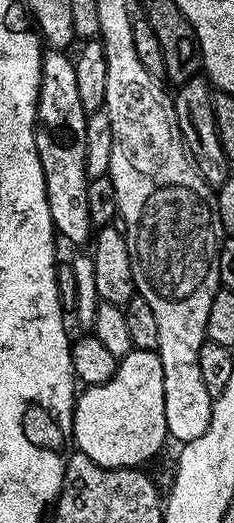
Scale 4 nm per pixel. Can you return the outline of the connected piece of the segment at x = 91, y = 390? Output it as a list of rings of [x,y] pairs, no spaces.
[[[134,348],[125,357],[119,359],[118,369],[112,374],[112,378],[108,378],[108,382],[103,384],[91,384],[83,387],[77,393],[74,401],[74,430],[72,433],[72,440],[76,443],[77,451],[88,454],[88,458],[92,462],[96,462],[105,468],[142,468],[146,463],[165,446],[168,441],[168,433],[166,431],[166,419],[164,418],[164,366],[160,366],[160,358],[157,351],[149,352],[148,350],[140,350]]]

